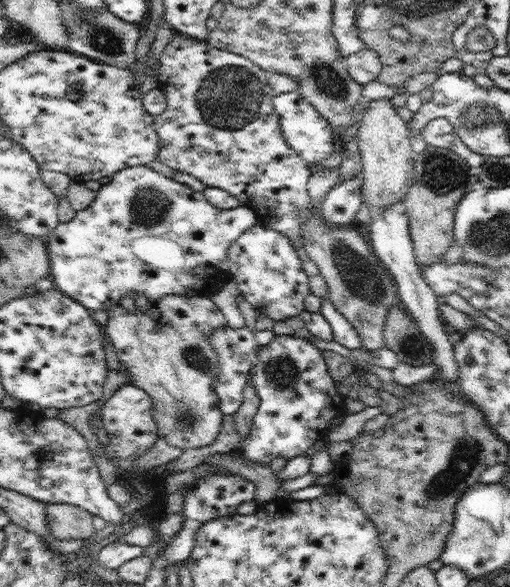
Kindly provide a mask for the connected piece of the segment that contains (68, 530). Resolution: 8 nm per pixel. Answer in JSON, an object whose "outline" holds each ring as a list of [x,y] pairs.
{"outline":[[[47,503],[45,520],[50,534],[63,540],[89,539],[96,533],[93,515],[87,510],[69,504]]]}

